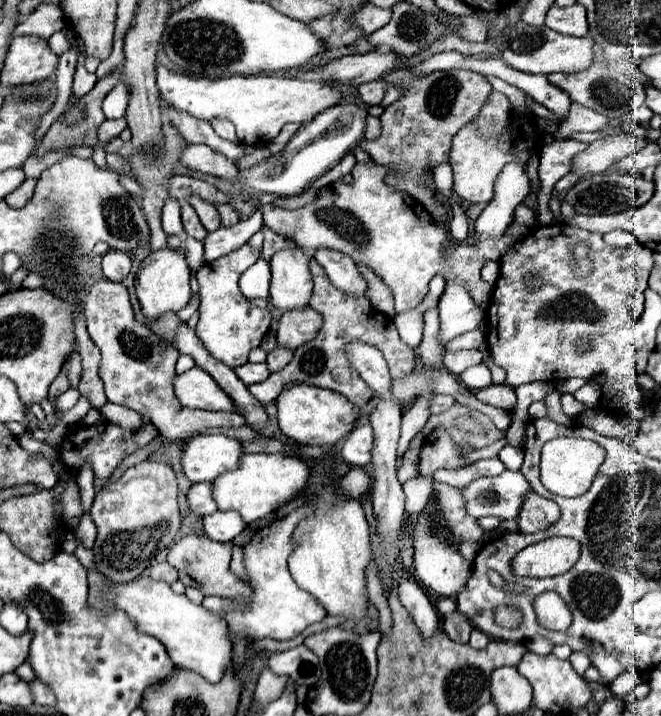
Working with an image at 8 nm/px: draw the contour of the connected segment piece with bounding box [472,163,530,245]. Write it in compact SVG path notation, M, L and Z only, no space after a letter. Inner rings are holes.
M520 163L506 165L496 181L494 199L486 205L474 223L472 245L480 245L480 235L500 239L512 223L514 209L530 193L530 179Z

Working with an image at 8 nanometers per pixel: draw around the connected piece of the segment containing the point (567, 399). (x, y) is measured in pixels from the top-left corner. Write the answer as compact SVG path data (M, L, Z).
M570 393L562 395L560 403L562 403L562 411L564 411L570 419L574 419L574 417L582 415L582 411L588 411L588 407L586 407L586 405L580 405L580 401L576 401Z

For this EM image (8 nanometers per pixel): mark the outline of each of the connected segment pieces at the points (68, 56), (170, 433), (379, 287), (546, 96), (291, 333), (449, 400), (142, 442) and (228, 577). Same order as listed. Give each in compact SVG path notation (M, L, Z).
M72 45L66 53L60 55L60 63L56 69L56 101L52 105L52 109L46 113L46 117L40 117L40 127L36 129L36 141L42 141L44 133L50 129L50 125L64 113L70 95L72 95L72 77L74 77L74 69L76 69L76 61L78 61L80 49L76 45Z
M108 279L92 283L84 301L84 315L88 321L88 333L102 355L98 375L110 403L130 407L148 417L158 433L170 441L178 441L178 437L186 439L200 429L244 425L244 417L238 411L202 411L180 405L172 393L178 351L174 345L162 343L162 339L156 337L144 323L134 319L128 291L122 283L112 283Z
M358 263L358 269L360 269L360 275L362 275L362 277L366 279L366 283L368 283L368 291L366 291L368 301L370 301L376 309L384 311L388 317L394 317L396 313L394 313L394 299L392 299L390 287L388 287L370 267Z
M498 57L484 61L484 65L488 69L486 73L500 77L506 83L518 87L528 97L532 97L536 103L540 103L548 111L552 111L558 119L564 119L568 115L568 109L572 103L568 93L564 93L562 89L556 89L556 85L552 85L546 75L530 75L524 71L516 71L516 69L508 67L506 63L502 63L502 59L498 59Z
M292 309L282 313L280 325L278 325L278 341L280 345L286 345L290 349L296 349L304 345L306 341L312 341L322 327L320 313L312 313L312 309Z
M434 395L434 397L430 399L430 411L442 413L442 411L446 411L452 403L454 403L454 397L450 397L450 395Z
M144 425L136 435L134 435L134 441L138 447L146 447L152 439L156 437L156 429L152 425Z
M186 535L174 541L168 549L168 563L176 567L180 581L186 587L196 587L204 595L218 595L234 599L238 595L248 595L248 587L242 579L230 573L230 543L216 543L206 535Z

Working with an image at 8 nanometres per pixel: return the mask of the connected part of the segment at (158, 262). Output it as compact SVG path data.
M160 249L151 252L141 263L136 277L136 295L142 305L142 313L148 321L156 321L166 313L178 313L184 309L192 297L190 291L190 267L184 259L182 249Z

